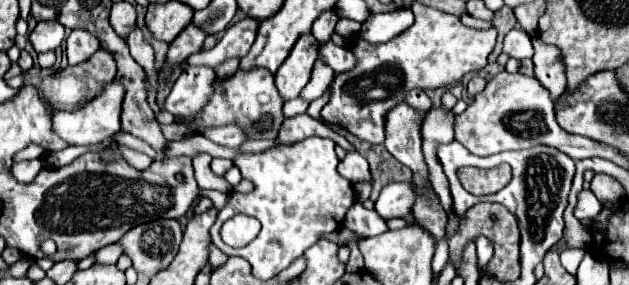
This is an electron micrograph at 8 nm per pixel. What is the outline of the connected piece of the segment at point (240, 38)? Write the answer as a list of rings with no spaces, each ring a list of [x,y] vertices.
[[[243,19],[243,21],[235,23],[233,27],[229,27],[225,31],[221,41],[213,49],[191,55],[187,59],[187,63],[189,65],[211,65],[215,69],[219,63],[223,63],[229,57],[243,57],[243,55],[247,55],[249,47],[255,41],[257,25],[259,23],[253,21],[253,19]]]

